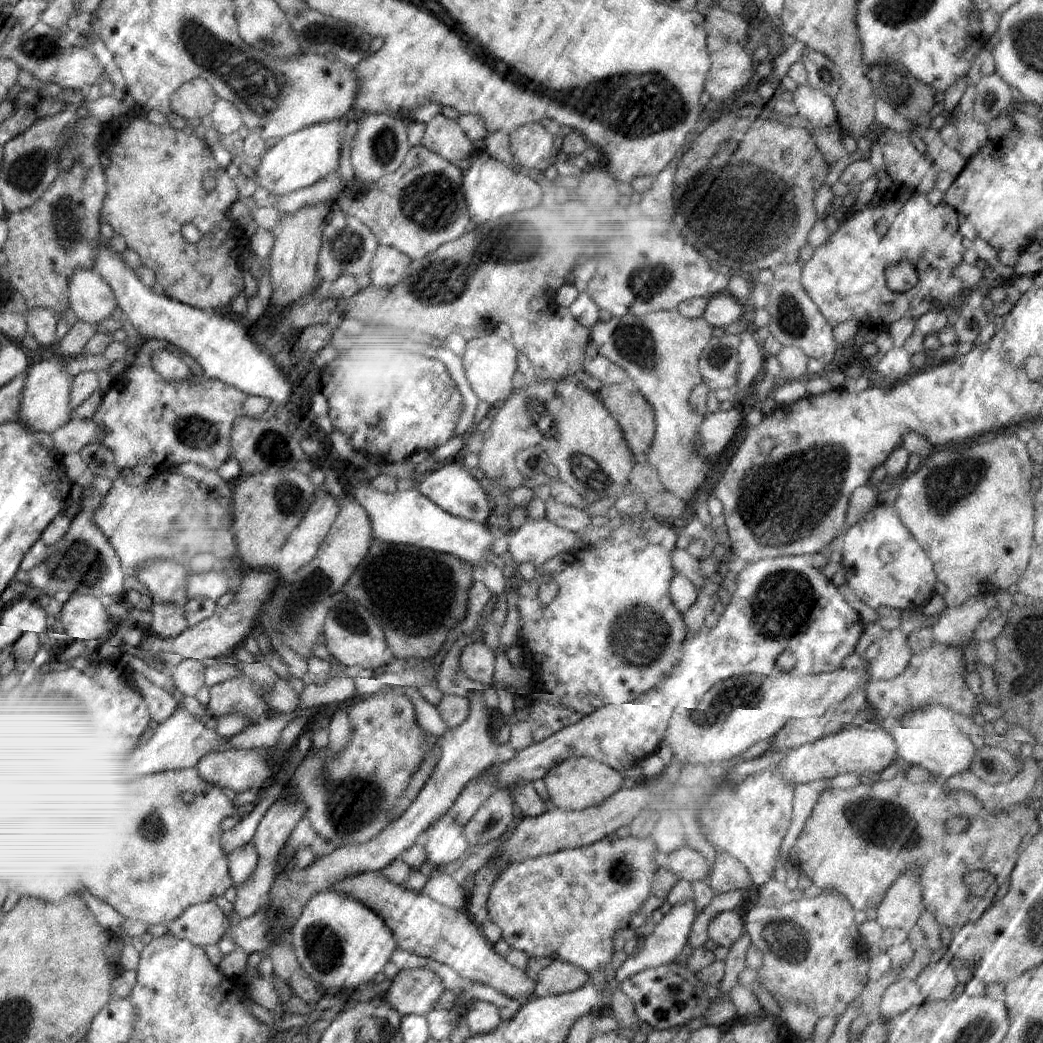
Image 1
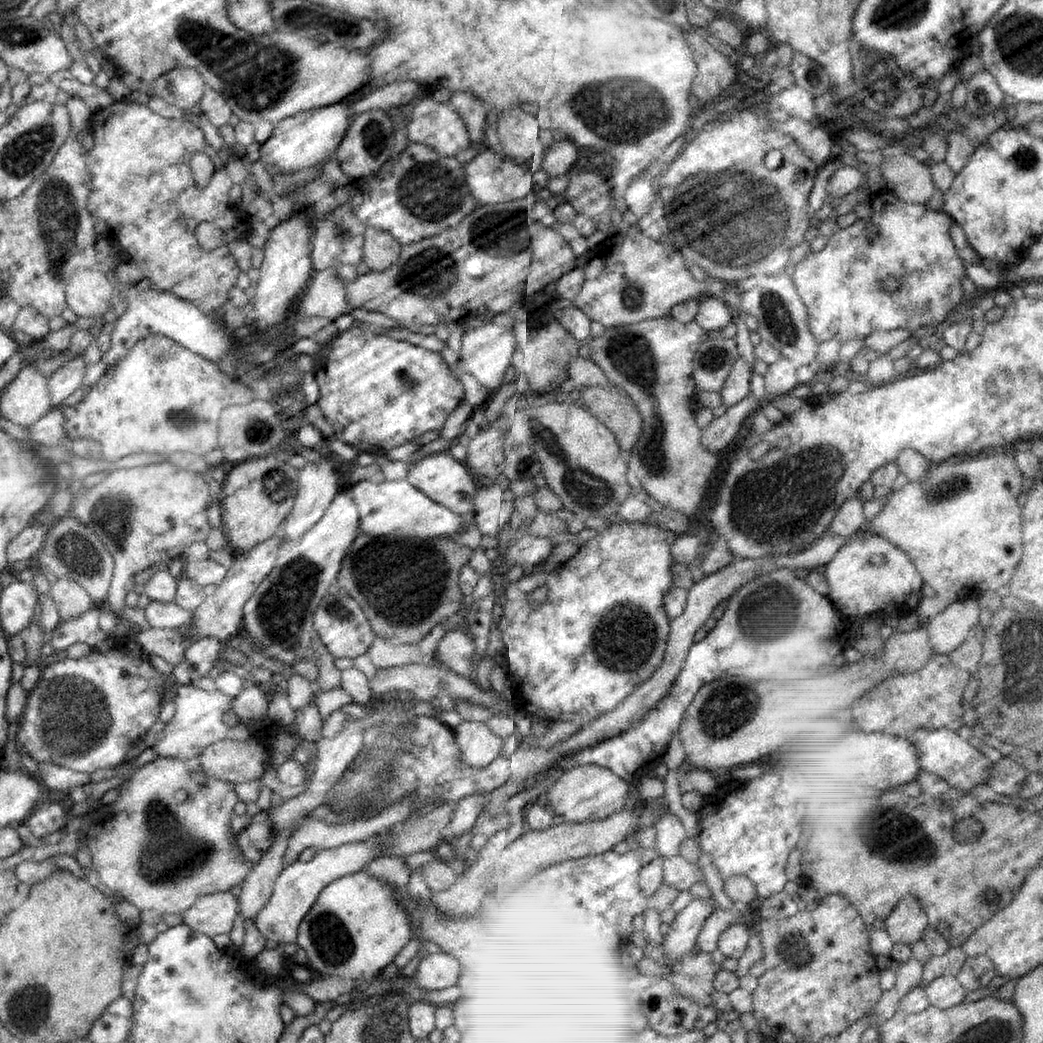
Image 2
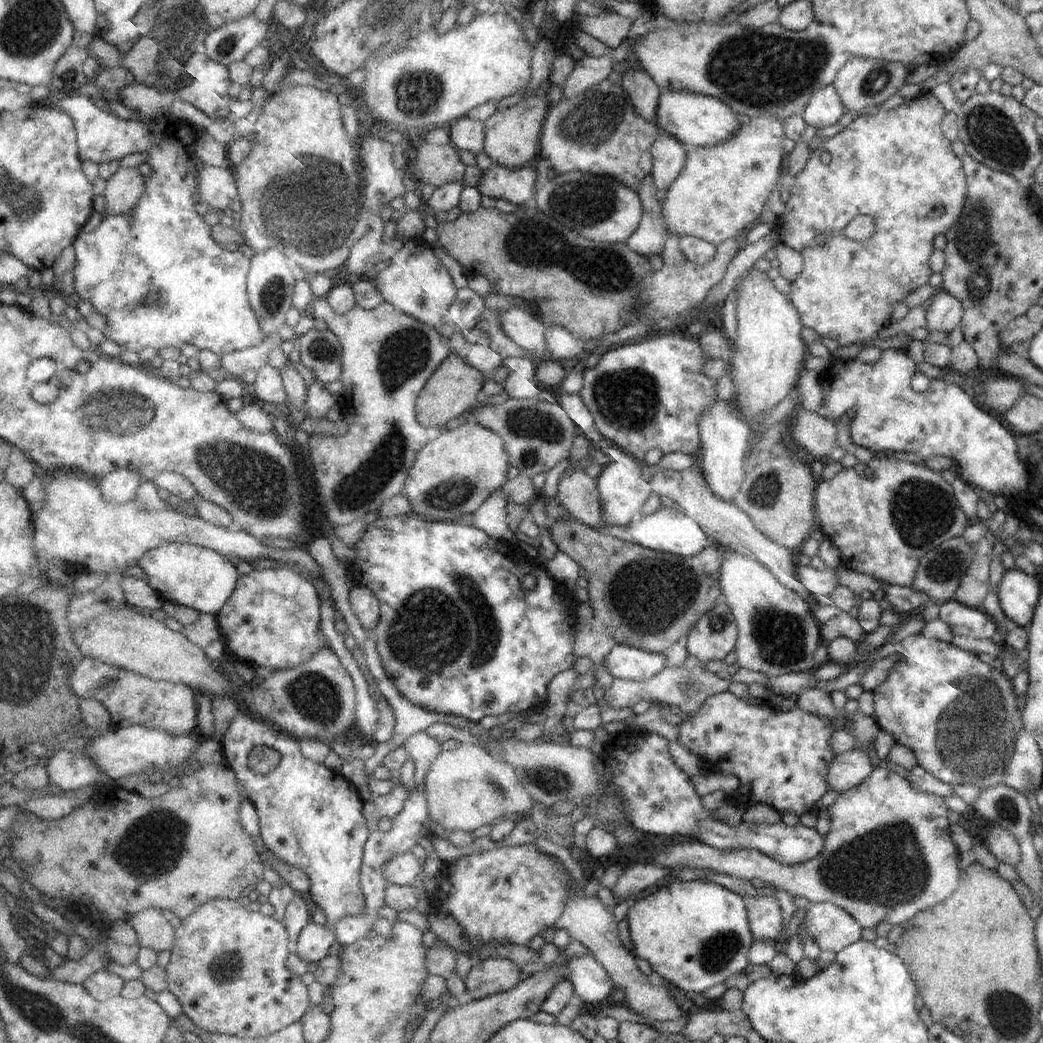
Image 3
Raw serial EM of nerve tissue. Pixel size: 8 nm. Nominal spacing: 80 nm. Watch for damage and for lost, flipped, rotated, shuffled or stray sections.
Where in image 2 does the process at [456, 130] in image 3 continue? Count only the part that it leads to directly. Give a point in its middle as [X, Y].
[560, 157]

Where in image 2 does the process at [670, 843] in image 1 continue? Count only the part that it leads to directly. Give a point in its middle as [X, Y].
[669, 831]

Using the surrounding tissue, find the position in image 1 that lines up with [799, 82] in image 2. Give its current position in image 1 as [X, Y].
[810, 74]

